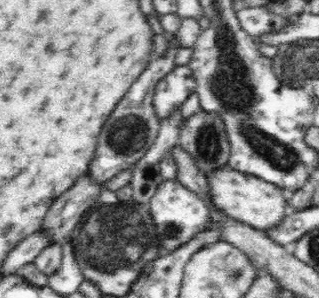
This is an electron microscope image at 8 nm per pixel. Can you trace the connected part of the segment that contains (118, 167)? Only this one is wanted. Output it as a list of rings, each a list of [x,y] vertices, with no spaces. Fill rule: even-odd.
[[[175,36],[176,43],[170,45],[168,53],[164,57],[148,62],[140,78],[130,86],[128,94],[116,104],[110,116],[105,120],[104,126],[99,134],[98,144],[93,159],[90,161],[89,175],[97,184],[106,184],[108,180],[114,178],[118,172],[128,170],[142,158],[146,152],[154,145],[158,130],[160,128],[159,118],[153,105],[153,96],[158,82],[172,72],[175,67],[175,54],[180,48],[179,40]]]

